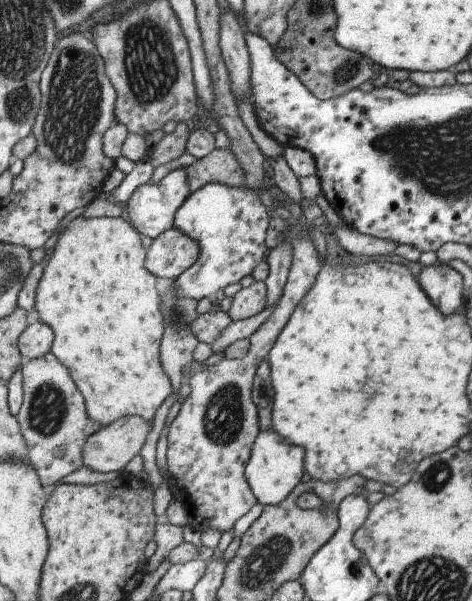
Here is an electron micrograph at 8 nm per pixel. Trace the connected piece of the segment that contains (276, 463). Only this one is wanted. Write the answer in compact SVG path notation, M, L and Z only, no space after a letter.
M271 427L265 430L259 429L243 471L255 501L263 506L280 503L299 484L300 477L305 472L303 469L304 454L303 447L284 441Z

